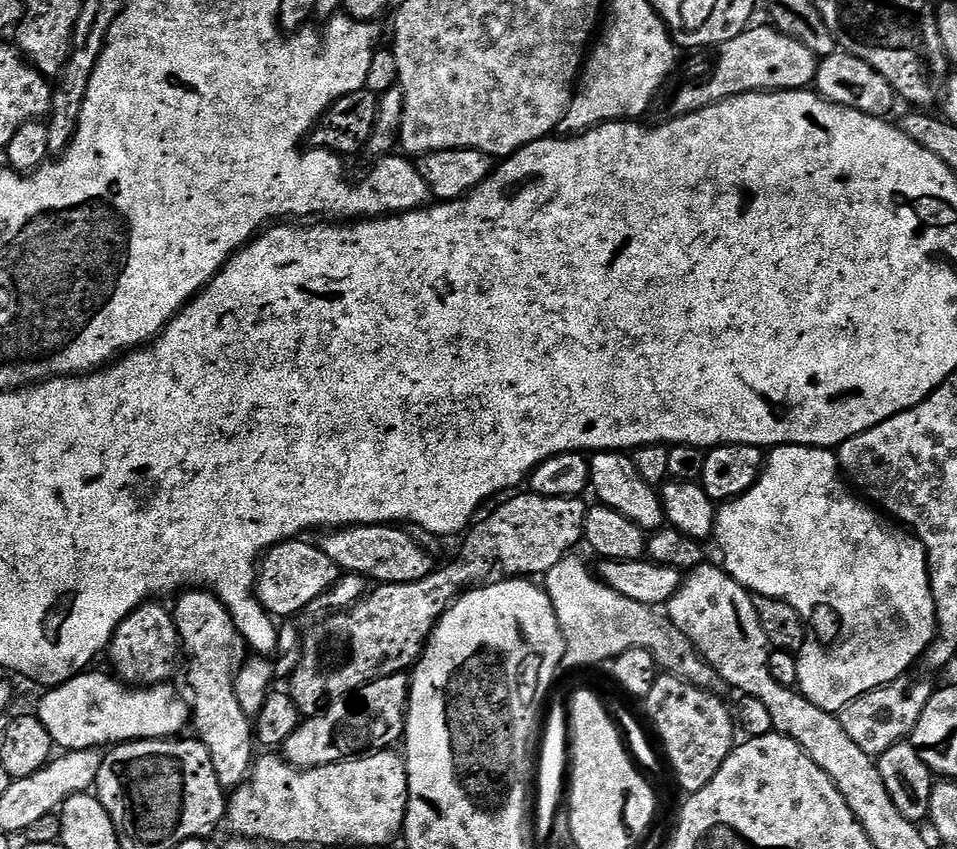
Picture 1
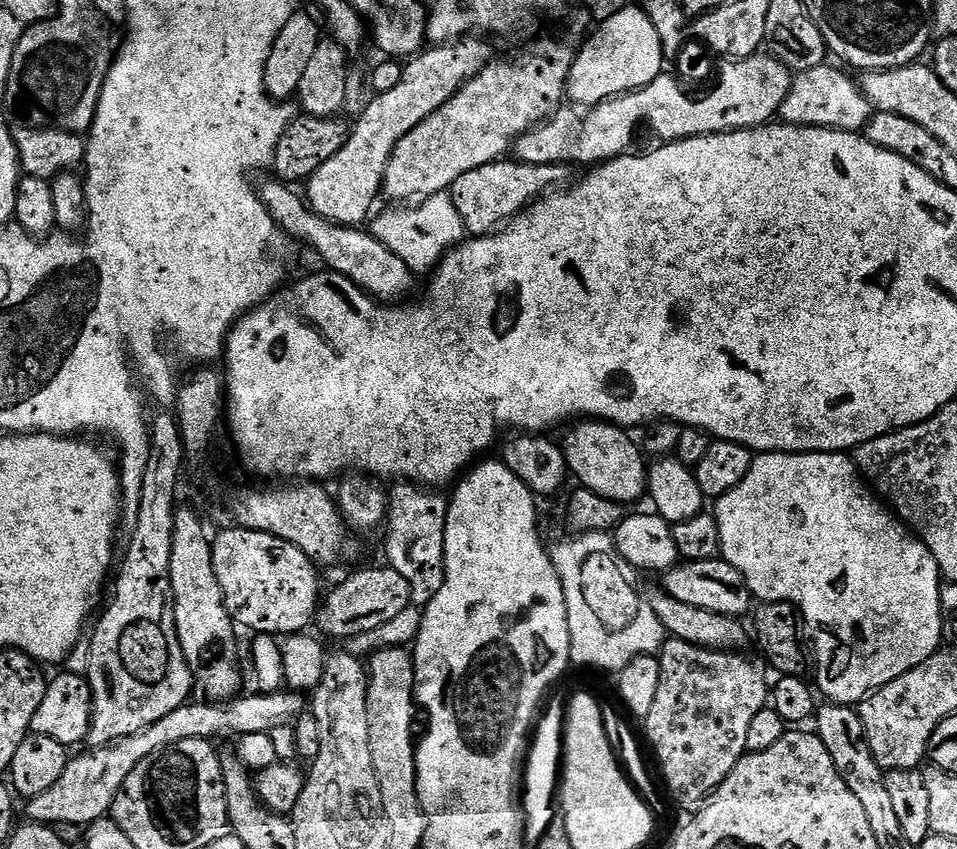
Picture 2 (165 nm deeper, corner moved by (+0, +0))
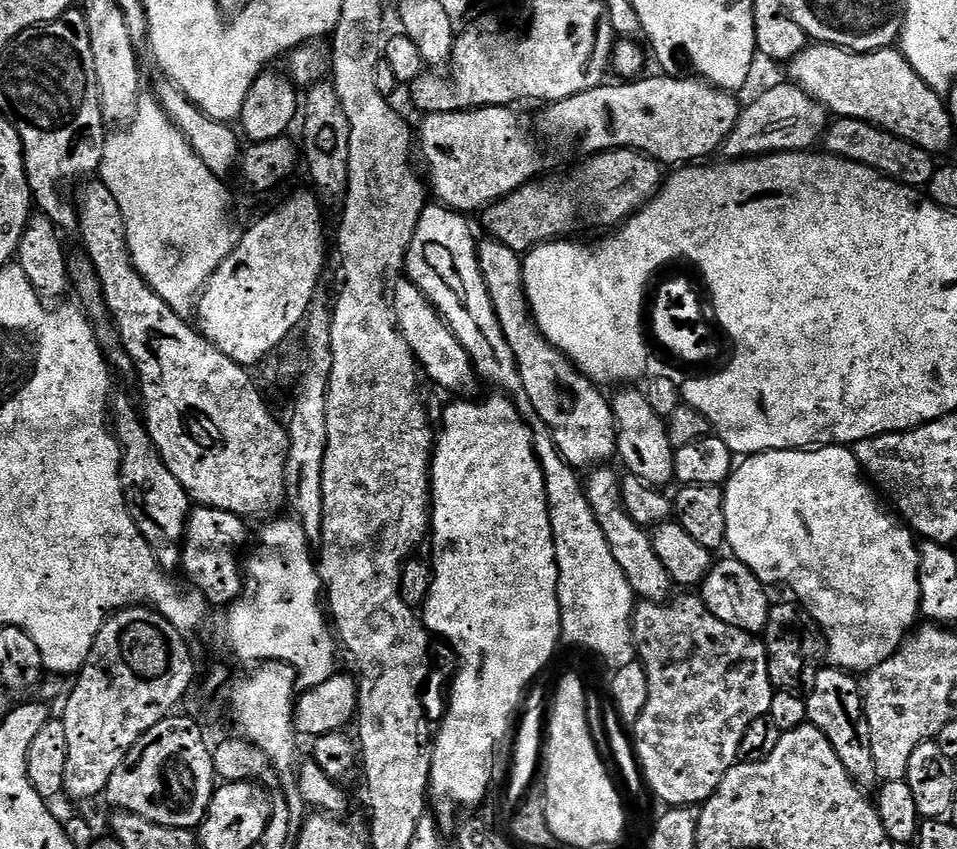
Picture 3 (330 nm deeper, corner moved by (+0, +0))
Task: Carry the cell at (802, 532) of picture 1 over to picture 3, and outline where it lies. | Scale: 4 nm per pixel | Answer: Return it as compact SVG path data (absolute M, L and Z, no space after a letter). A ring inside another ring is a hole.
M820 446L815 450L789 450L787 452L758 452L754 456L741 459L739 463L733 467L732 475L728 477L726 483L723 485L724 490L724 505L726 506L726 538L728 539L727 547L732 548L731 555L735 559L740 560L754 573L761 582L765 585L771 586L771 584L785 584L790 591L793 592L795 599L799 601L803 607L807 608L809 614L813 616L816 623L820 625L822 633L823 643L826 645L826 656L830 659L831 667L843 668L845 672L849 674L867 674L872 671L873 668L878 667L882 662L886 662L886 658L893 656L899 649L901 644L905 640L909 639L910 633L917 627L918 621L921 619L920 614L920 550L918 547L917 537L914 535L911 528L904 523L903 519L899 515L887 512L886 509L880 505L881 497L877 495L875 491L866 483L865 473L860 467L860 463L856 460L855 451L848 446Z

